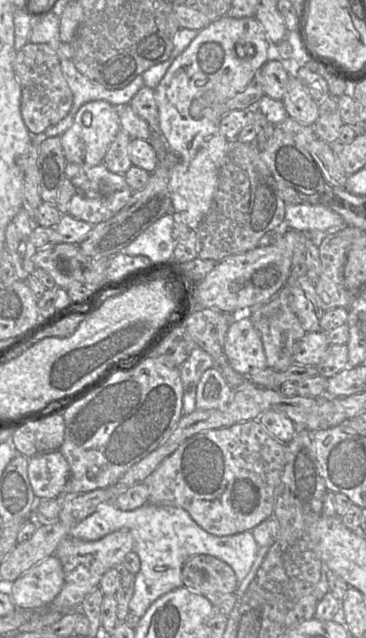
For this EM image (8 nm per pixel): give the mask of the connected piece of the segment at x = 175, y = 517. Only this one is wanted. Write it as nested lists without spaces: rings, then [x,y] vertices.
[[[109,501],[100,504],[90,516],[71,528],[69,535],[84,541],[96,541],[119,530],[128,530],[131,533],[134,539],[132,551],[139,556],[140,570],[135,575],[129,611],[141,618],[156,599],[183,586],[182,568],[195,555],[211,555],[222,560],[233,569],[238,583],[241,582],[250,571],[259,547],[271,546],[274,541],[267,529],[267,520],[252,531],[215,536],[202,529],[190,514],[180,507],[146,503],[135,510],[123,511],[113,501]]]

